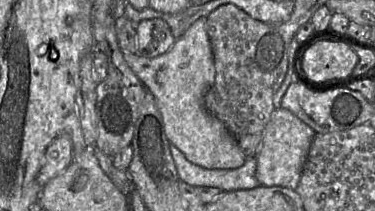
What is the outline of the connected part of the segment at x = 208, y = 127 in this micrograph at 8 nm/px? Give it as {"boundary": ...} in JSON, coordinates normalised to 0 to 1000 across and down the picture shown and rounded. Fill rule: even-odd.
{"boundary":[[[547,81],[520,100],[432,261],[411,275],[360,251],[328,261],[387,422],[411,455],[453,682],[472,697],[501,763],[549,801],[629,801],[651,777],[656,739],[624,645],[544,507],[544,450],[573,374],[571,275]]]}

